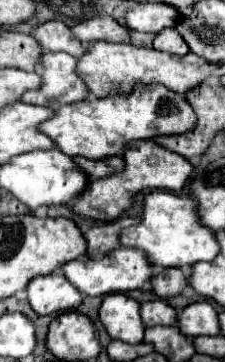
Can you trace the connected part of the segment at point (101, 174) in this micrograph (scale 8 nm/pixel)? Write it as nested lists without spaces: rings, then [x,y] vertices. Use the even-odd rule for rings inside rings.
[[[76,156],[74,162],[90,176],[90,180],[98,180],[98,178],[106,178],[106,176],[118,174],[126,166],[124,158],[118,158],[118,156],[114,156],[114,158],[102,158],[102,160],[88,160],[88,158]]]

